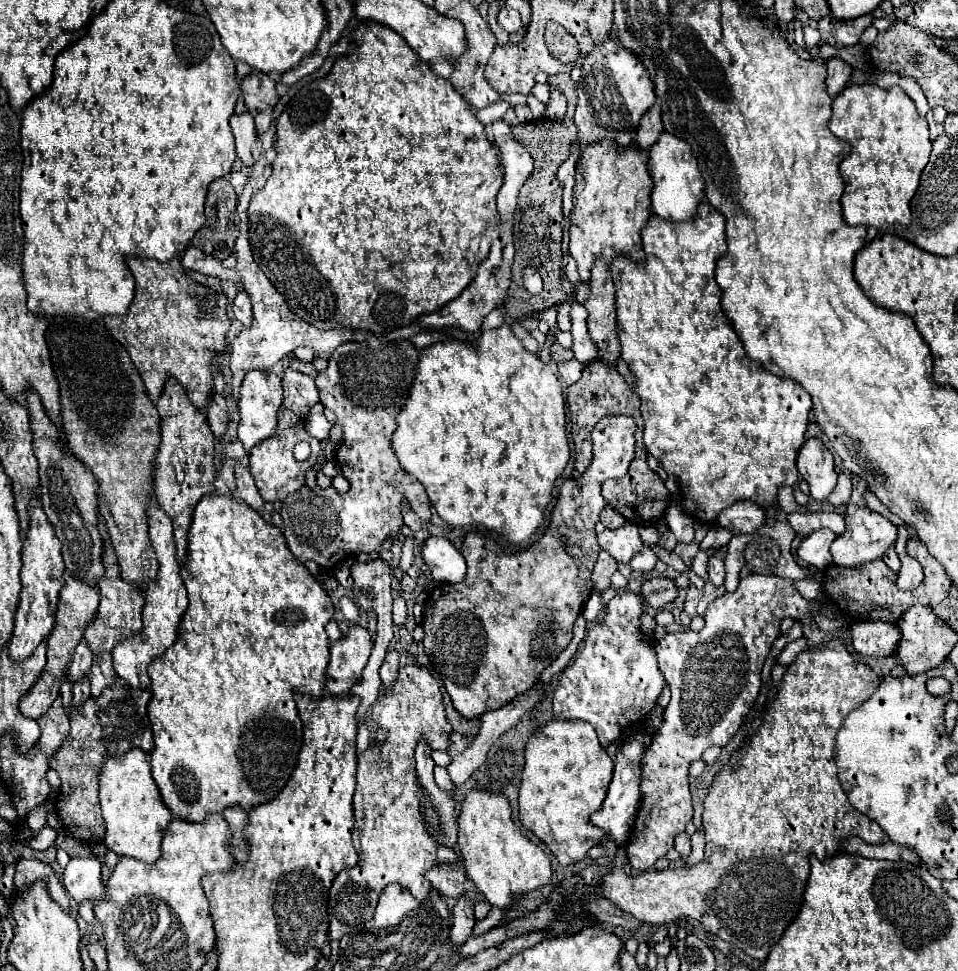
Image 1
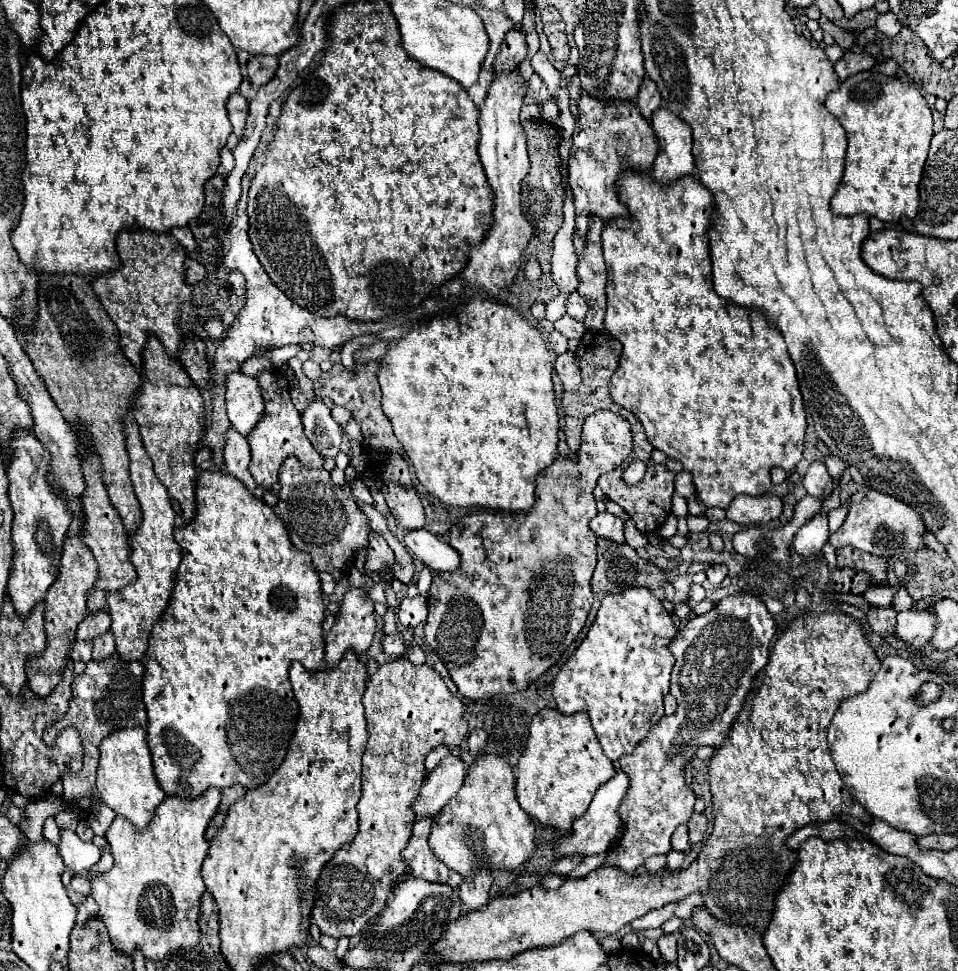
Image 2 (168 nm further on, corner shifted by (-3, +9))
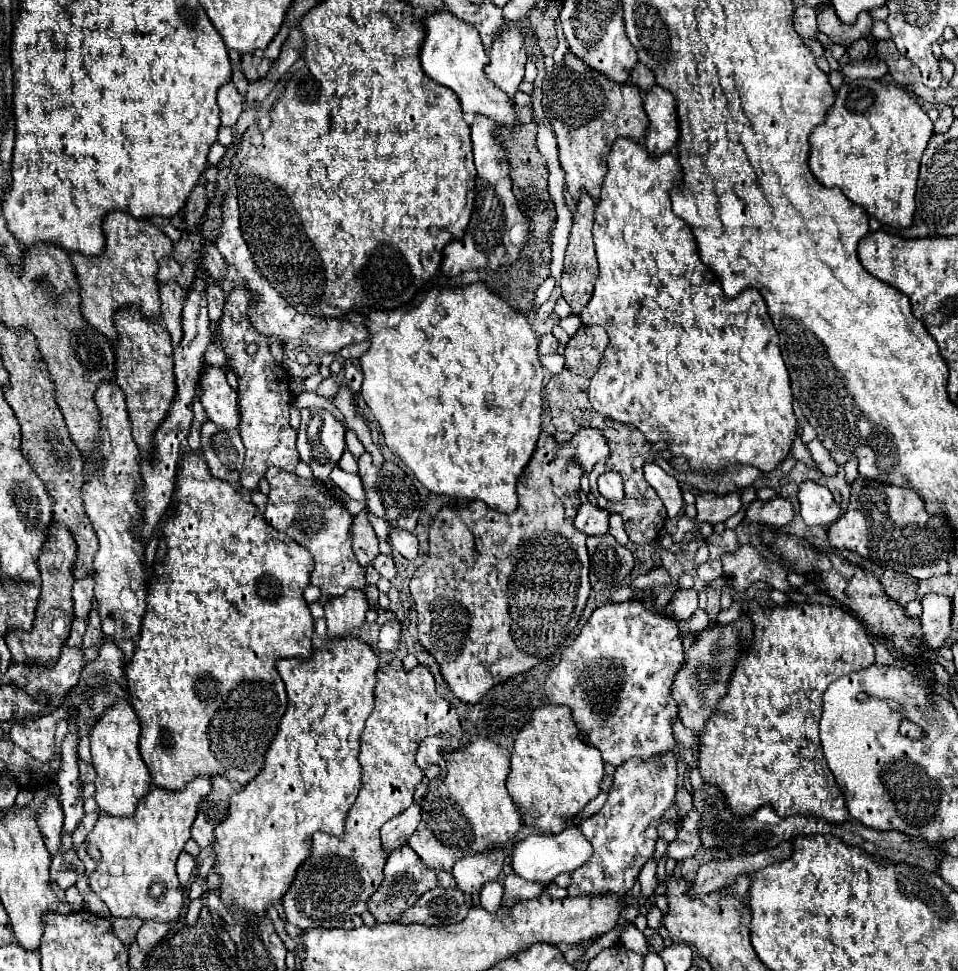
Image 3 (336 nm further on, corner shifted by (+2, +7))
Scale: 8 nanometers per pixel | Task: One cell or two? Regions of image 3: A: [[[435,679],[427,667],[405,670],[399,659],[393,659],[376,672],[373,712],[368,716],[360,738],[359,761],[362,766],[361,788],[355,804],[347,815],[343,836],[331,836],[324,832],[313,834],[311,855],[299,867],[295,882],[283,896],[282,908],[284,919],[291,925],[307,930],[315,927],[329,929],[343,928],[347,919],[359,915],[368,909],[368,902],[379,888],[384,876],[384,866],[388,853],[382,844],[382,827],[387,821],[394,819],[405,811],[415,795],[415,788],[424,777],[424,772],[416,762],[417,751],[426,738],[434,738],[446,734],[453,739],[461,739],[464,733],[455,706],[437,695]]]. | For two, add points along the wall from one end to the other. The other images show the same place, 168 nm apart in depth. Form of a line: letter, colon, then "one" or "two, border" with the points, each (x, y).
A: one

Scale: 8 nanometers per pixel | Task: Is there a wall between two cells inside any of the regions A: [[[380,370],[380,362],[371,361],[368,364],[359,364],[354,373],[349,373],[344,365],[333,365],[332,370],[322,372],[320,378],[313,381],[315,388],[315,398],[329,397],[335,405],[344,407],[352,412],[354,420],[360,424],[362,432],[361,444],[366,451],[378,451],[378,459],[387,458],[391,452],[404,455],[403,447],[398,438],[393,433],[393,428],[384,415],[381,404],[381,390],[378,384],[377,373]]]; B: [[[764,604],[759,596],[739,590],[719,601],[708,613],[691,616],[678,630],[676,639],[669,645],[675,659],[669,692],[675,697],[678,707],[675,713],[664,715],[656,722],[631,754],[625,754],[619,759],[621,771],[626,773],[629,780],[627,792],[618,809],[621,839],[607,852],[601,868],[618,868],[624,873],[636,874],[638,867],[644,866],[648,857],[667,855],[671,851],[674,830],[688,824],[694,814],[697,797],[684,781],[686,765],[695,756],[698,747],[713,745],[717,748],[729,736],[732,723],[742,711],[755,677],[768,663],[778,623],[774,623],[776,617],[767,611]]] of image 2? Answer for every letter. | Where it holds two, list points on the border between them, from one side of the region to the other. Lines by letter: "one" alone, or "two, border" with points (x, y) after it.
A: one
B: one

